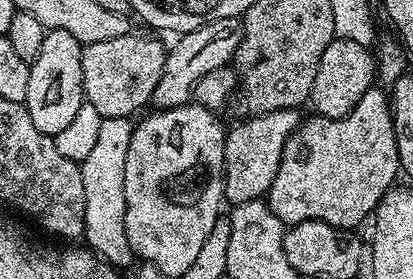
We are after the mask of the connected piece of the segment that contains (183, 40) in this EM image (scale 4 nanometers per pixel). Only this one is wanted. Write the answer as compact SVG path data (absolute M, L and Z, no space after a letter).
M238 17L219 18L215 22L207 22L195 30L178 35L177 40L166 51L163 78L159 78L159 86L155 86L151 101L154 109L178 108L193 100L193 90L205 74L219 67L228 65L233 55L239 50L239 42L243 38L244 23Z

